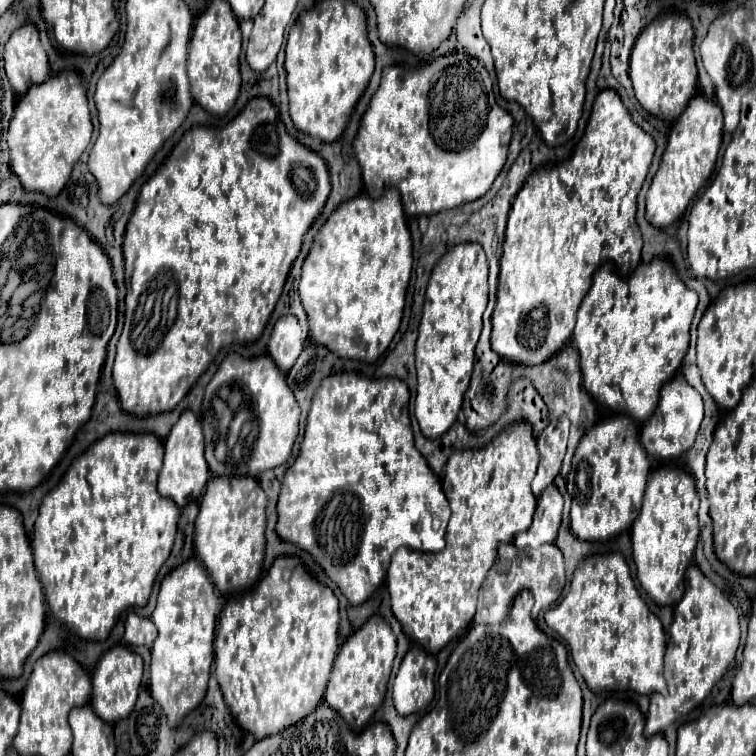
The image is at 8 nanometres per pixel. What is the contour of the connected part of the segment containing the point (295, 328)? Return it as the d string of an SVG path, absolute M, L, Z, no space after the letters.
M293 315L281 317L275 323L271 339L269 339L271 359L281 371L287 373L295 365L301 351L303 351L303 339L301 339L299 321Z

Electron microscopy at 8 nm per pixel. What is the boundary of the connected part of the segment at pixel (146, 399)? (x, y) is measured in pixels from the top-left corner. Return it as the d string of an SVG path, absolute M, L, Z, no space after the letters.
M267 97L251 99L239 117L217 133L207 135L203 127L193 127L183 135L163 167L143 185L123 239L127 309L113 365L123 411L135 417L171 411L223 345L255 343L261 337L303 237L329 193L325 161L285 131Z

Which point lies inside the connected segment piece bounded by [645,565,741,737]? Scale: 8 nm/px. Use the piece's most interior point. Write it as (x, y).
(704, 636)

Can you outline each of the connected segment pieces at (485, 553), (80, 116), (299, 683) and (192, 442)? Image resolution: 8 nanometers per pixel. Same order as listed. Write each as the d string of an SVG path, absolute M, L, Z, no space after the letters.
M513 425L493 439L485 449L455 451L445 467L443 491L449 499L451 516L447 527L447 547L441 553L421 553L411 549L397 549L387 570L386 587L390 594L391 607L403 633L429 653L439 653L451 639L461 635L471 627L475 617L475 605L479 589L493 567L497 557L497 547L501 543L511 543L517 533L531 525L537 499L531 491L531 481L539 465L539 453L535 447L535 437L529 425Z
M61 71L45 83L29 89L15 107L7 131L11 171L19 177L25 191L39 191L47 197L57 197L69 181L73 165L89 145L91 133L93 123L81 77L75 71Z
M279 557L261 583L225 605L215 631L215 675L235 721L257 739L265 739L303 721L325 695L339 649L339 603L333 591L315 581L293 557Z
M185 411L179 421L173 425L169 437L165 439L165 459L159 473L159 493L163 497L173 499L179 507L185 507L191 501L197 501L201 493L205 491L205 485L211 477L207 461L205 461L205 447L203 447L203 429L199 419L193 415L193 411Z

